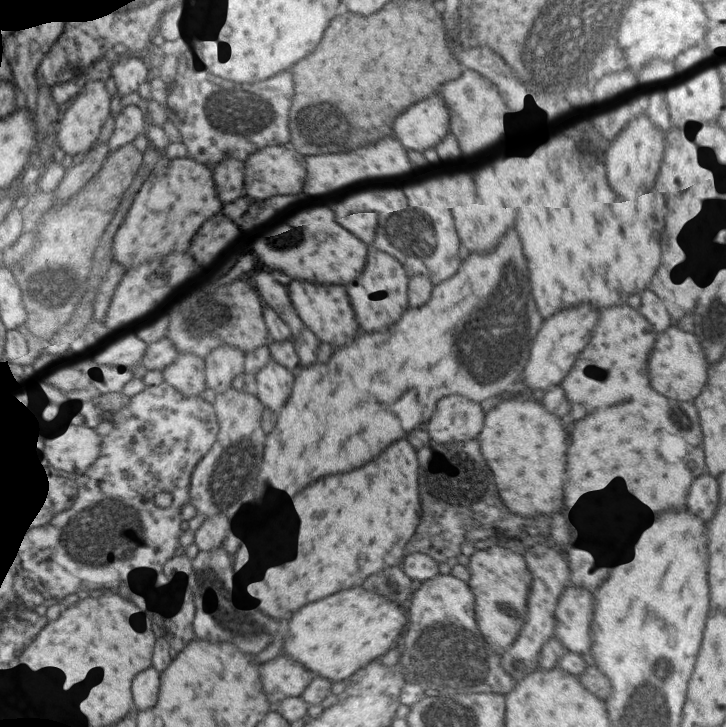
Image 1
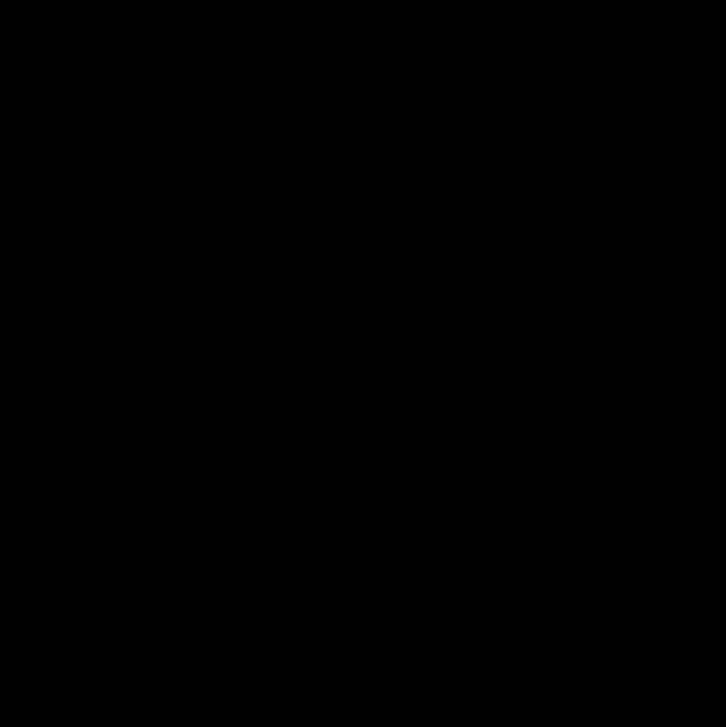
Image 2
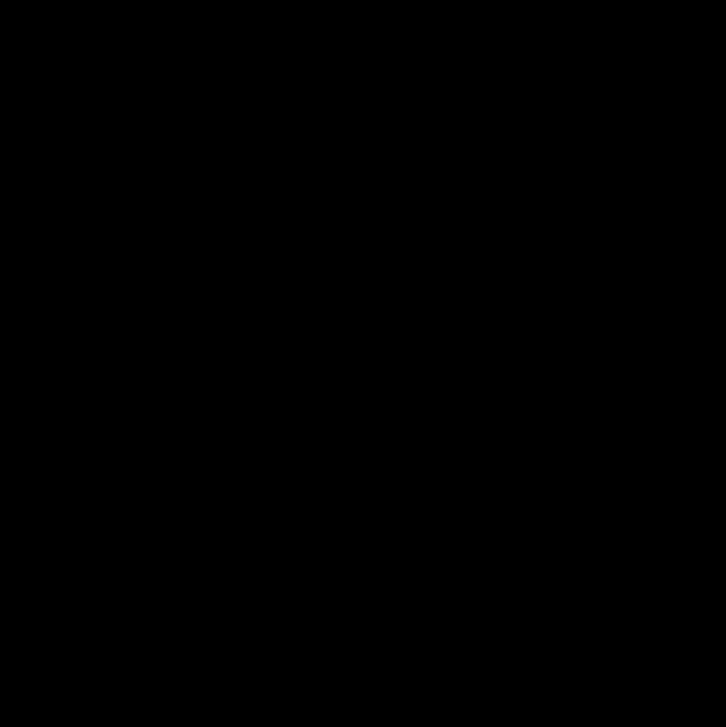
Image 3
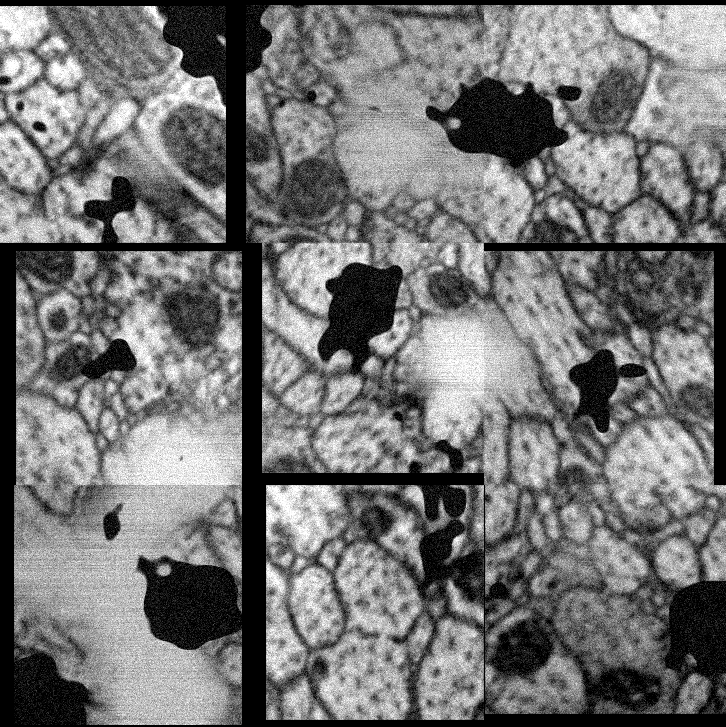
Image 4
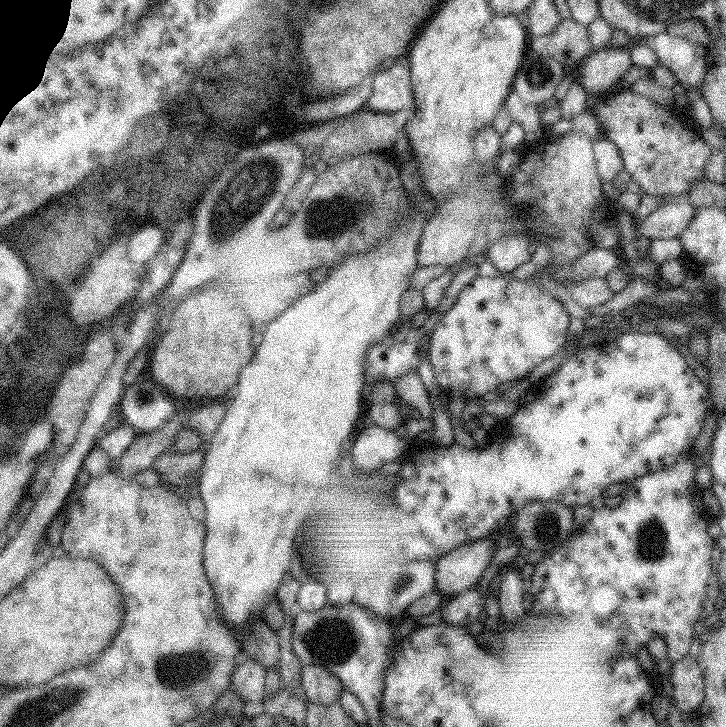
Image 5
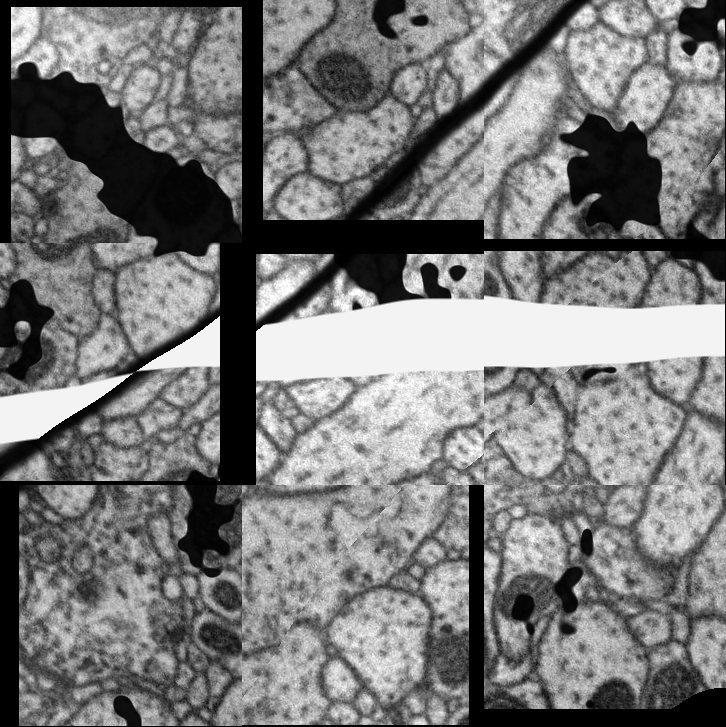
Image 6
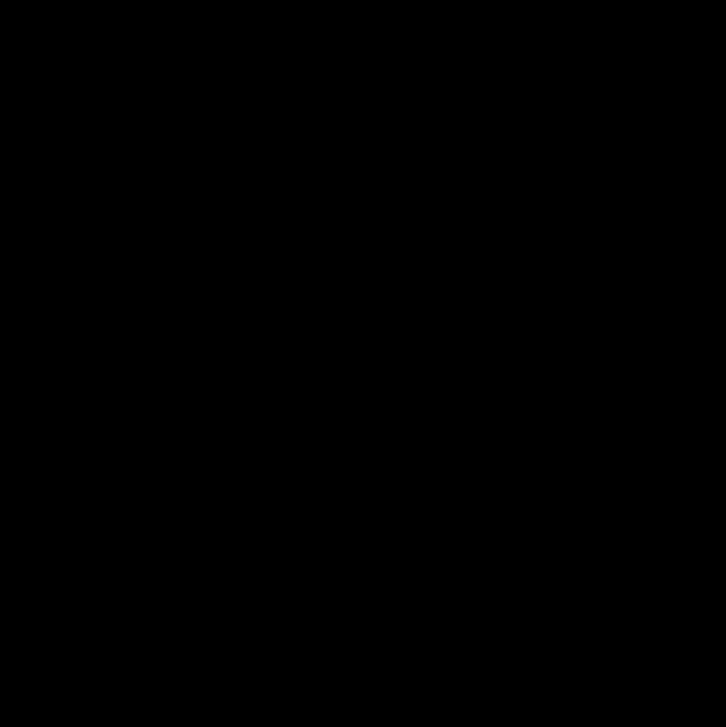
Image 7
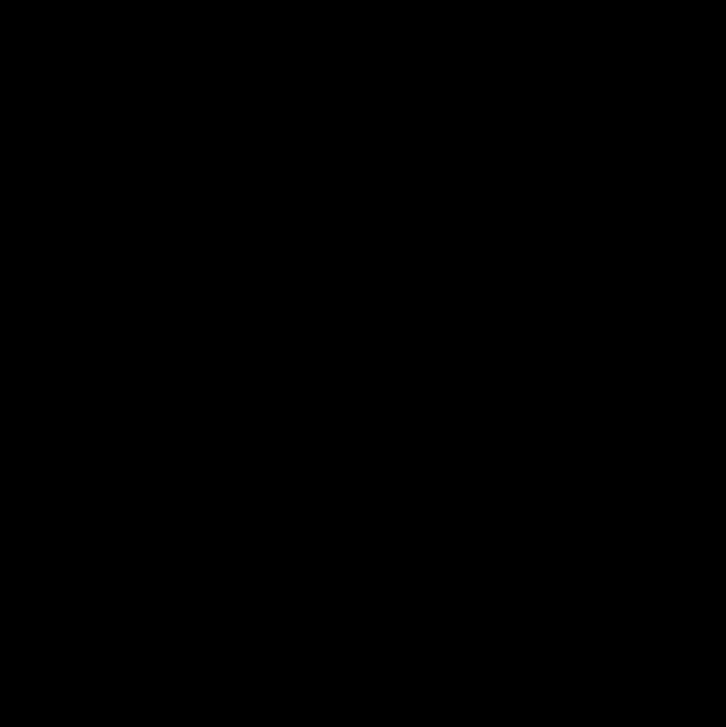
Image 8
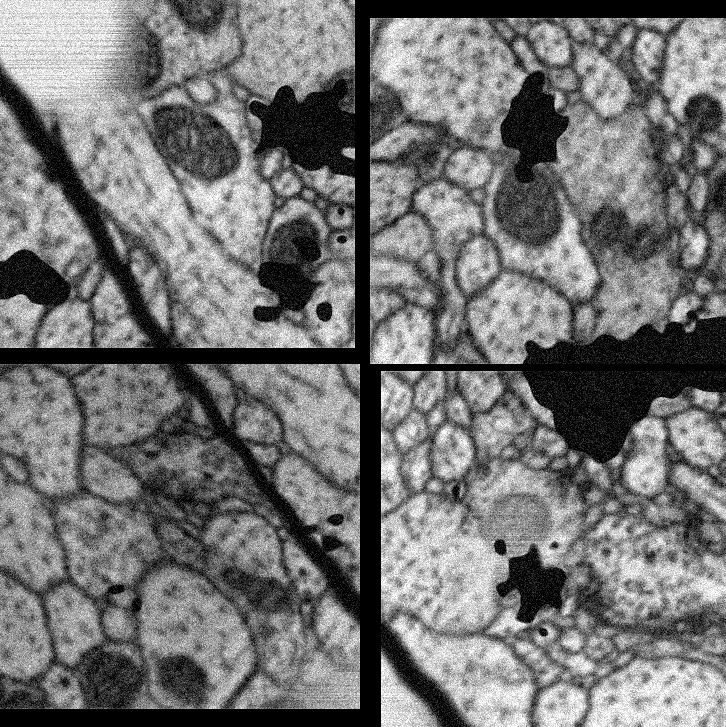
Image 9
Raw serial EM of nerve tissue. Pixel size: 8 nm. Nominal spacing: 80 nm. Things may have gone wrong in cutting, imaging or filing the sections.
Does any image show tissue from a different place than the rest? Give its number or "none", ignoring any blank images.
5

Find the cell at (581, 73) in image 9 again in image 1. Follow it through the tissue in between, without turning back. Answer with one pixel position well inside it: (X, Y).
(79, 127)

